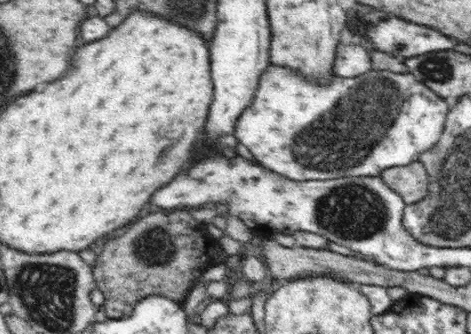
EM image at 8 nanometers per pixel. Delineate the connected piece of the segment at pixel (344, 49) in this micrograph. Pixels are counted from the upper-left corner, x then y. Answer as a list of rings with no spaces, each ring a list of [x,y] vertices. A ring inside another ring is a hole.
[[[339,43],[334,58],[333,74],[344,78],[354,78],[371,69],[369,52],[359,44]]]

